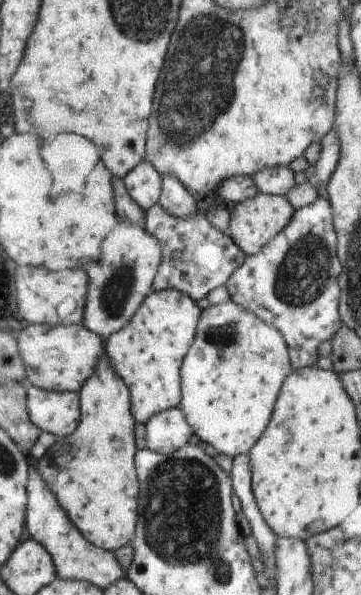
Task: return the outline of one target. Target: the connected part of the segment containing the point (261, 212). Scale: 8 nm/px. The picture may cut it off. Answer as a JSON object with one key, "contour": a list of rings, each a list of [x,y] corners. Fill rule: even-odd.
{"contour":[[[259,192],[255,197],[231,206],[230,210],[228,234],[246,257],[249,257],[259,253],[266,243],[283,231],[283,228],[291,221],[295,209],[286,196]]]}

